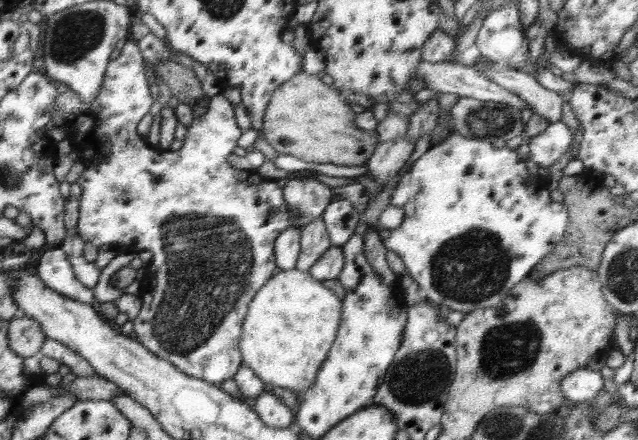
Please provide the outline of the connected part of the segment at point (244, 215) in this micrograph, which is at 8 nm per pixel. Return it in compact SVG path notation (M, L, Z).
M129 39L120 56L107 69L106 84L98 100L87 103L73 88L57 97L54 118L60 116L68 124L91 118L95 128L107 132L101 144L85 144L78 151L85 170L77 181L83 187L77 233L85 243L115 246L119 254L153 251L153 262L159 260L159 268L153 268L151 263L142 279L140 293L144 307L135 320L138 338L159 358L174 363L194 378L220 387L242 368L239 354L241 322L245 322L245 312L257 290L275 274L277 256L273 256L273 244L286 229L301 222L301 215L291 215L285 191L275 180L267 182L251 174L251 169L241 170L229 164L229 155L237 146L242 128L235 122L233 105L222 94L210 97L207 112L187 126L184 145L179 150L169 151L169 164L159 164L159 148L151 145L139 130L141 122L153 112L151 108L157 106L147 74L148 65L137 41Z

